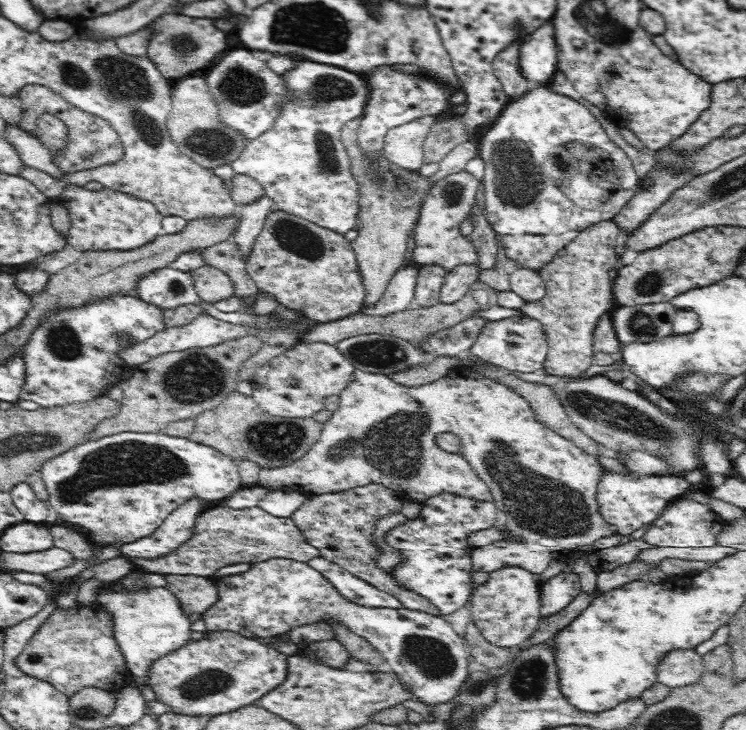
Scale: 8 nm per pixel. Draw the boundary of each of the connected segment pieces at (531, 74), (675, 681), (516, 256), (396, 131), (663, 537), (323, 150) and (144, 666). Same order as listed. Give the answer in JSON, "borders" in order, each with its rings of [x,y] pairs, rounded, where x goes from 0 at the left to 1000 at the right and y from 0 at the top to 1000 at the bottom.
{"borders":[[[[736,26],[716,47],[700,58],[698,99],[708,115],[733,112],[748,96],[748,68],[743,53],[743,32]]],[[[932,890],[895,892],[881,912],[881,933],[899,944],[926,938],[944,921],[942,900]]],[[[764,315],[753,321],[676,323],[674,336],[685,356],[684,364],[702,363],[702,367],[721,371],[775,321],[776,316]]],[[[567,160],[520,178],[512,193],[519,221],[542,233],[560,233],[567,225],[566,195],[586,166],[586,160]]],[[[912,682],[910,685],[901,686],[889,699],[889,703],[874,716],[874,722],[866,727],[862,740],[866,740],[871,747],[879,748],[881,751],[940,751],[940,749],[954,749],[964,747],[962,734],[971,722],[971,712],[966,707],[962,707],[949,692],[944,692],[936,686],[930,686],[924,682]]],[[[401,81],[397,93],[383,99],[379,107],[389,133],[386,140],[378,142],[378,158],[362,178],[331,195],[326,208],[308,226],[315,238],[342,244],[355,259],[355,268],[367,275],[373,286],[461,322],[477,310],[483,271],[479,249],[468,236],[468,214],[457,182],[468,166],[489,153],[489,141],[496,129],[491,101]]],[[[155,799],[147,800],[149,804],[142,805],[142,808],[133,810],[129,825],[131,830],[150,837],[150,842],[153,842],[153,873],[155,873],[158,884],[164,886],[164,895],[169,900],[178,933],[188,938],[198,937],[204,912],[212,904],[220,901],[223,896],[233,893],[233,890],[252,885],[260,877],[257,866],[255,866],[257,855],[252,851],[252,844],[245,841],[233,815],[213,805],[198,805],[192,810],[172,810],[172,807],[161,810],[161,807],[155,807]]]]}

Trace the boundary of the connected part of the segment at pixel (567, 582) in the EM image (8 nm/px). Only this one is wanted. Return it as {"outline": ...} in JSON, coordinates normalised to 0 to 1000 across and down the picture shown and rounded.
{"outline":[[[751,785],[735,797],[725,800],[725,847],[737,847],[748,838],[753,838],[780,812],[777,788]]]}

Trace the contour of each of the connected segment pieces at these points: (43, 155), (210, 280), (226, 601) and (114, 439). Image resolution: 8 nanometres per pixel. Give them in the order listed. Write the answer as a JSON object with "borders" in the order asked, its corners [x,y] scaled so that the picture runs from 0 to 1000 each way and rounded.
{"borders":[[[[11,171],[8,185],[21,199],[27,218],[35,223],[35,227],[67,238],[72,245],[86,244],[84,241],[90,238],[88,234],[71,225],[68,208],[43,184]]],[[[275,362],[255,374],[271,412],[286,415],[312,405],[314,388],[300,371]]],[[[365,764],[359,766],[355,770],[340,771],[335,781],[324,784],[323,786],[311,786],[311,788],[284,788],[282,790],[283,796],[288,799],[288,803],[294,808],[294,823],[290,825],[282,834],[276,834],[272,840],[268,841],[267,849],[269,849],[277,864],[300,864],[300,866],[314,866],[316,868],[328,870],[332,874],[342,875],[343,873],[362,874],[366,871],[377,871],[394,860],[402,858],[410,858],[410,855],[424,855],[424,852],[438,852],[442,848],[444,852],[460,853],[461,858],[466,859],[466,863],[472,864],[475,868],[483,870],[483,874],[492,875],[497,881],[500,888],[509,893],[512,901],[523,910],[523,916],[525,922],[531,922],[532,932],[536,932],[538,937],[542,937],[543,942],[547,942],[552,948],[552,953],[558,959],[566,962],[567,964],[574,966],[587,966],[591,963],[601,963],[607,959],[611,953],[611,949],[615,948],[622,933],[626,932],[627,921],[626,912],[627,907],[625,899],[629,893],[633,893],[633,889],[629,889],[627,882],[623,879],[622,874],[618,874],[607,862],[603,853],[601,853],[590,842],[574,841],[566,837],[547,836],[546,833],[536,832],[535,834],[520,833],[520,832],[491,832],[476,827],[475,825],[466,823],[466,819],[460,819],[456,815],[456,811],[452,811],[452,807],[442,793],[438,793],[432,788],[426,781],[422,781],[418,775],[414,775],[413,771],[403,768],[381,766],[381,764]]],[[[172,590],[115,603],[64,629],[55,648],[64,673],[62,688],[78,703],[79,712],[115,726],[122,745],[135,751],[173,745],[201,734],[229,701],[257,682],[296,689],[324,668],[316,632],[306,623],[261,603],[214,590]]]]}

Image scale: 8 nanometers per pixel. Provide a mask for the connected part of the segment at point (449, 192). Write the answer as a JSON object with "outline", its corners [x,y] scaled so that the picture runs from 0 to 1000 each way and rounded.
{"outline":[[[619,234],[592,244],[579,256],[562,290],[563,300],[552,315],[558,330],[552,340],[554,356],[560,364],[588,362],[599,374],[623,360],[642,364],[641,341],[631,322],[619,321],[617,305],[630,295],[641,258],[645,255],[646,252],[634,238]]]}

